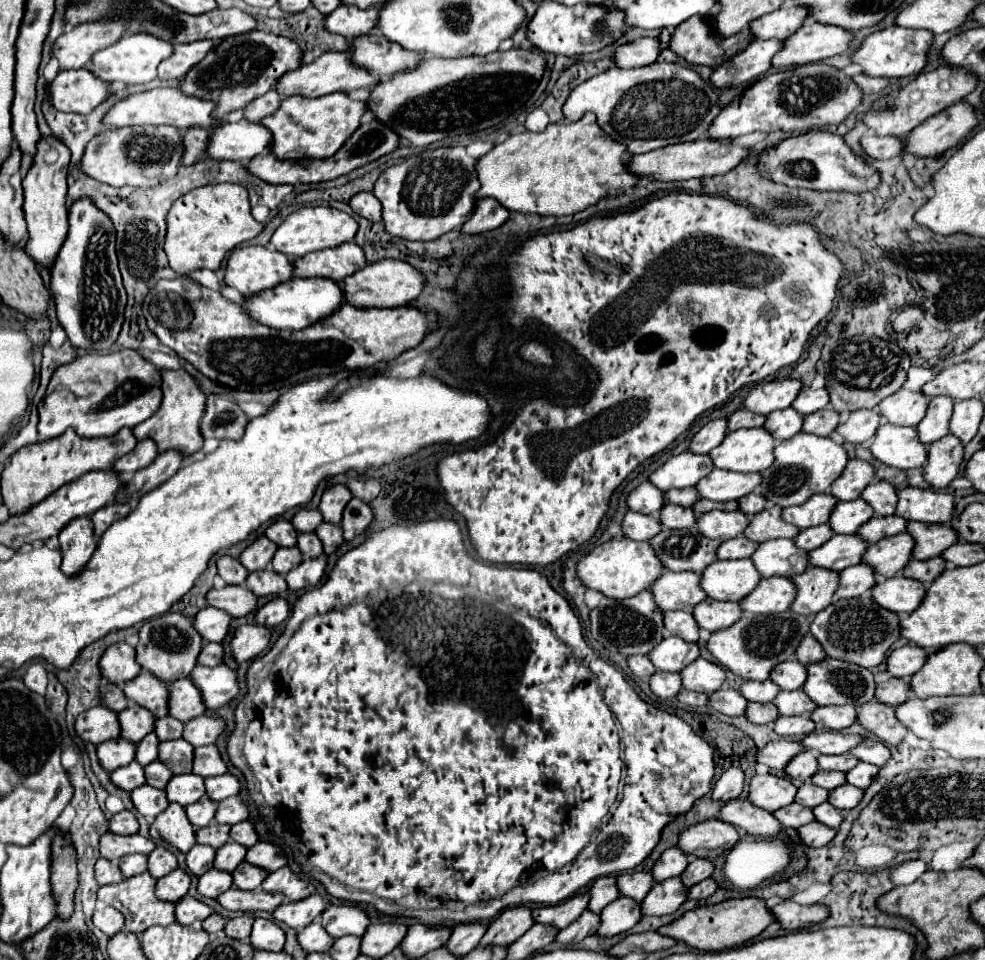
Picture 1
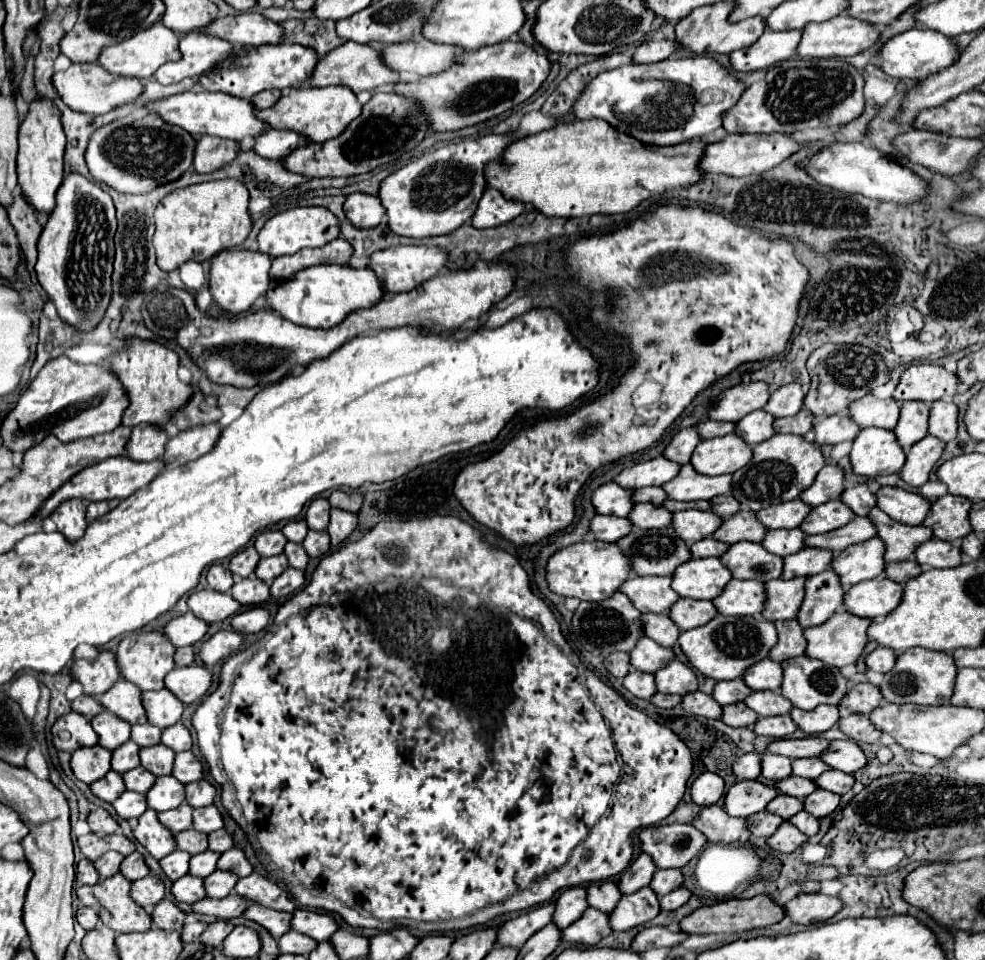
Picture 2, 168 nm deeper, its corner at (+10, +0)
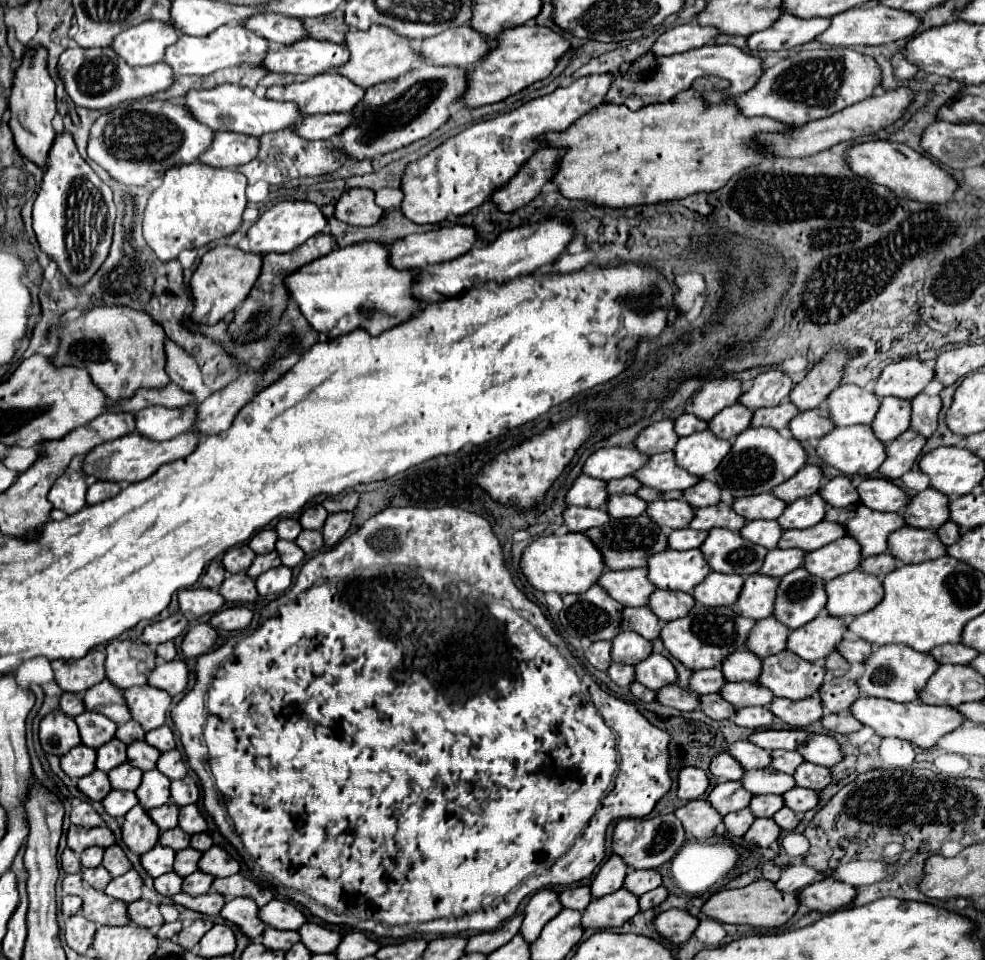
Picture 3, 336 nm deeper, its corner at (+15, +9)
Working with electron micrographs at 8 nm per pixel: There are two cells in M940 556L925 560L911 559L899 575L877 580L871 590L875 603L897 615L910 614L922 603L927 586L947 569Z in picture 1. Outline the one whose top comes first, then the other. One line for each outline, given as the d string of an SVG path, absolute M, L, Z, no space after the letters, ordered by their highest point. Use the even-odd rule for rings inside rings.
M940 556L925 560L916 560L913 558L903 568L901 575L914 579L927 587L930 586L930 584L934 582L934 579L936 579L942 571L945 571L947 567L948 564L946 564Z
M901 574L877 580L871 590L875 603L897 615L910 614L922 603L927 588Z

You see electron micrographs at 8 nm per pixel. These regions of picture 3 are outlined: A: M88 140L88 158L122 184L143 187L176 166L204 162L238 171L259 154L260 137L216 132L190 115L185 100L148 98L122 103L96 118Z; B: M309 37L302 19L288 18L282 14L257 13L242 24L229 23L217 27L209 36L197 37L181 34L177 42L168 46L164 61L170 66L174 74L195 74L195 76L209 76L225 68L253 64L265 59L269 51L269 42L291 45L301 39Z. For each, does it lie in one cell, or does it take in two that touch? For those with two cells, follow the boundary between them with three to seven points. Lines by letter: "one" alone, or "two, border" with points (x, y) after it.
A: two, border (215, 131), (212, 142), (198, 157), (198, 161)
B: two, border (244, 25), (258, 33), (268, 42)

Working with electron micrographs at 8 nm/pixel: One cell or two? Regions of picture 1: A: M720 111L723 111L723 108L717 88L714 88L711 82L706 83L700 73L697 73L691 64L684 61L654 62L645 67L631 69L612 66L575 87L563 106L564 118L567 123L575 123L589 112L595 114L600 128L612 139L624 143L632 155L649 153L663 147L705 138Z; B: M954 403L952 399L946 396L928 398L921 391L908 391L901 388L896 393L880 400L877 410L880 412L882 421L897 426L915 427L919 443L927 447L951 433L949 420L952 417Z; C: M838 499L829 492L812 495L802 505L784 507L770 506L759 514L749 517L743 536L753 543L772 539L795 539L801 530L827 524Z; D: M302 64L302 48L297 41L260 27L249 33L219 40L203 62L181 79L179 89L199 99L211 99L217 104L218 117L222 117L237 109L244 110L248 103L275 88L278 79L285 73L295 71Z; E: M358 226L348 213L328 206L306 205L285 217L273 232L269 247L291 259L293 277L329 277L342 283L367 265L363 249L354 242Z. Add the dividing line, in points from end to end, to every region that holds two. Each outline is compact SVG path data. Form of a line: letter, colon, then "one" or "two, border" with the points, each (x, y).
A: one
B: two, border (929, 398), (924, 414), (915, 427)
C: two, border (782, 508), (780, 517), (800, 530)
D: one
E: two, border (353, 242), (349, 240), (336, 246), (308, 252), (292, 261)

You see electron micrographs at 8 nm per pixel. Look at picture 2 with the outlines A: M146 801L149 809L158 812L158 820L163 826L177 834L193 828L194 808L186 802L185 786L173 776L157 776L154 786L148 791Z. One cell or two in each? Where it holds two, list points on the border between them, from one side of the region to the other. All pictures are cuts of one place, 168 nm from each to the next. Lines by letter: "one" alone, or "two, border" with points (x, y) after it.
A: two, border (185, 802), (171, 808), (158, 813)

